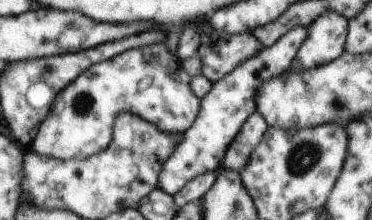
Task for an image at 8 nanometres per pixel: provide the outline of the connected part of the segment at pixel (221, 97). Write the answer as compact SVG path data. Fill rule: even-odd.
M296 27L279 38L272 46L264 47L256 56L245 60L230 74L213 83L210 92L201 98L201 107L192 126L183 132L178 148L167 158L159 174L157 188L175 195L193 178L205 172L218 172L228 146L240 132L243 122L256 110L254 94L261 82L285 73L291 68L295 53L306 40L308 27Z

